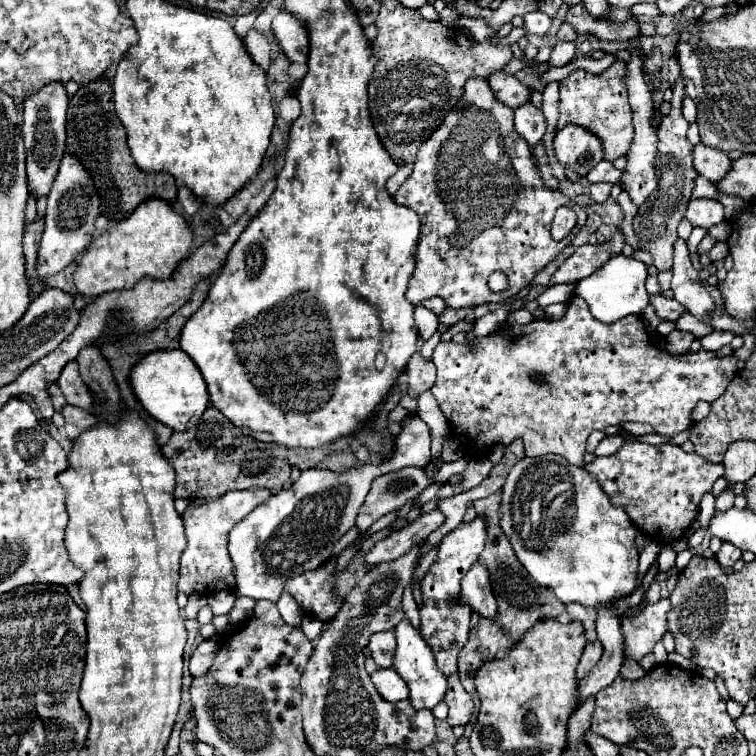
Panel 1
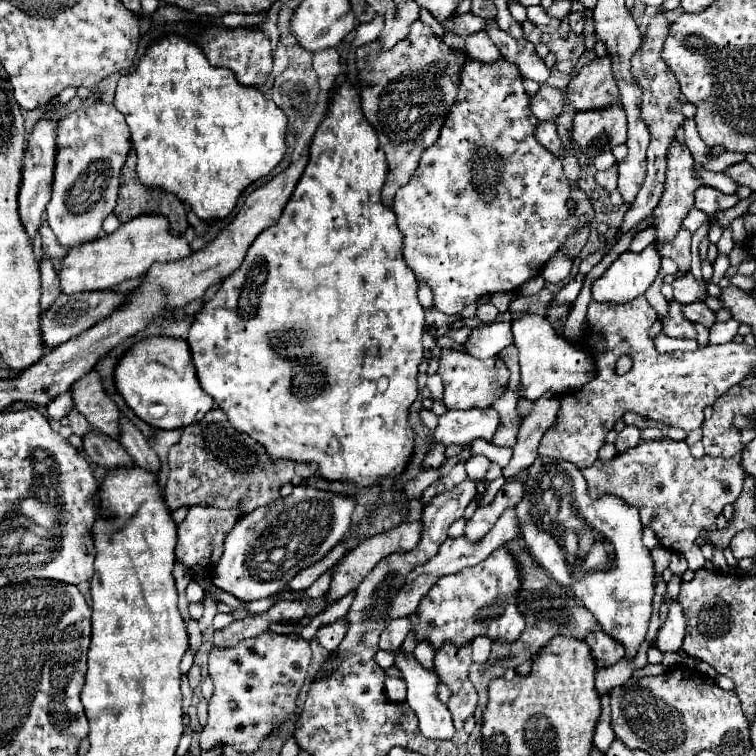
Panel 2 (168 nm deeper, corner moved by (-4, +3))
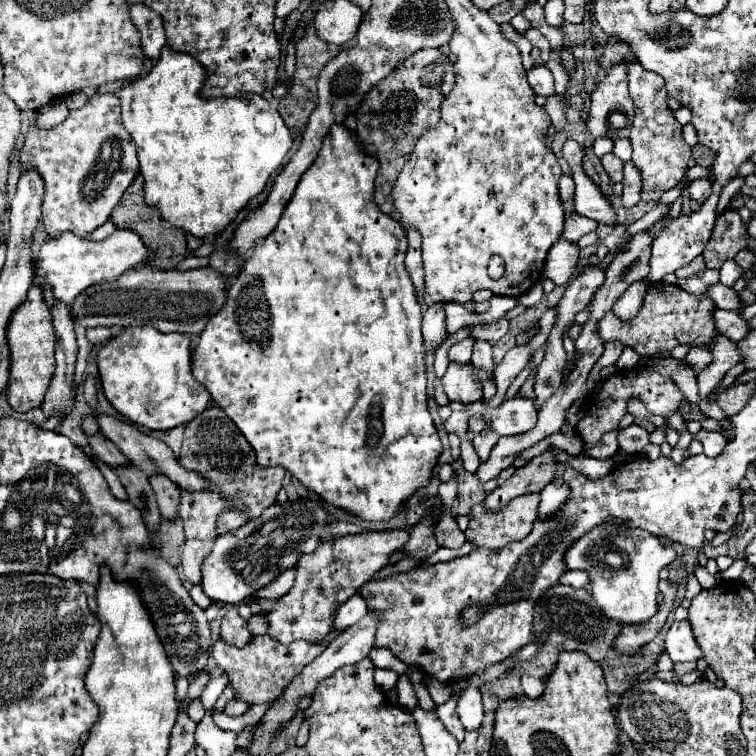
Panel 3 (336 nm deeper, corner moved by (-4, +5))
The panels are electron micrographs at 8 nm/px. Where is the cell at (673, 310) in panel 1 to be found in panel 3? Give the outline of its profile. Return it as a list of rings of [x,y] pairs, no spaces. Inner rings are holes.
[[[715,309],[713,311],[713,321],[715,327],[719,331],[719,335],[731,339],[731,341],[739,341],[747,335],[747,321],[739,317],[737,311],[723,311],[723,309]]]

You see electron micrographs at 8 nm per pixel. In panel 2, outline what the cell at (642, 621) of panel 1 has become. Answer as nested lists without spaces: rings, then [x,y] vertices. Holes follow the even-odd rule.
[[[673,603],[669,609],[669,615],[659,631],[657,637],[657,649],[667,653],[667,651],[679,651],[683,645],[683,637],[685,637],[685,617],[681,611],[679,603]]]

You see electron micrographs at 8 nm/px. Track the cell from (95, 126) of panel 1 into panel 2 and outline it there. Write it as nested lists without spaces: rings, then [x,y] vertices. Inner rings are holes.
[[[131,151],[121,175],[121,191],[119,201],[115,205],[115,217],[121,223],[127,223],[139,215],[161,215],[169,219],[169,231],[173,235],[183,235],[189,227],[185,205],[171,193],[163,193],[157,189],[147,189],[141,185],[135,173],[135,153]]]

